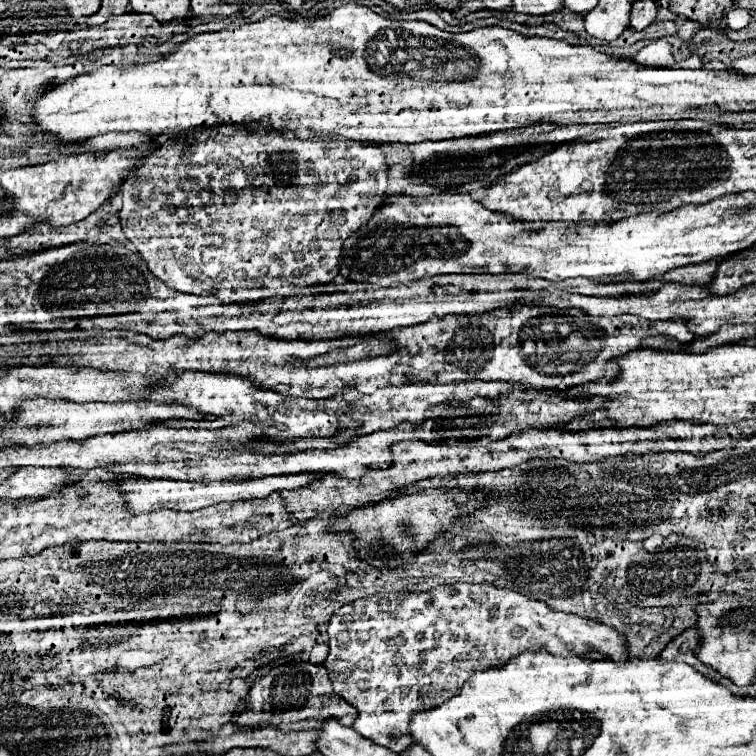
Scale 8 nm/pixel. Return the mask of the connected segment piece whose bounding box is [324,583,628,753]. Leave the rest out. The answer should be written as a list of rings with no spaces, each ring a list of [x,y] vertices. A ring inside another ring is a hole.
[[[450,583],[436,585],[422,593],[404,589],[396,593],[364,597],[346,603],[332,615],[328,623],[328,635],[330,651],[324,667],[328,669],[334,693],[360,709],[360,715],[352,727],[366,739],[372,739],[374,743],[384,745],[396,753],[412,745],[408,723],[414,711],[432,709],[444,703],[460,691],[472,673],[504,665],[522,651],[538,651],[544,647],[552,655],[568,657],[586,655],[590,649],[596,649],[614,661],[626,661],[628,657],[626,639],[616,629],[582,615],[552,611],[544,601],[536,601],[508,587],[494,587],[488,583]]]

